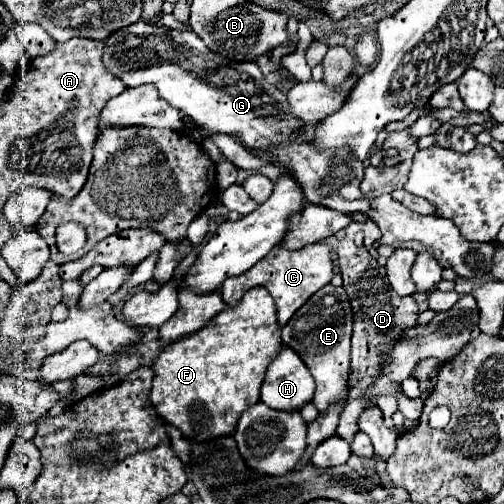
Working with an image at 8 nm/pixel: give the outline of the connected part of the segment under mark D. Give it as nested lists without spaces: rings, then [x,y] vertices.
[[[343,239],[337,245],[337,261],[341,267],[343,287],[349,295],[351,307],[353,307],[353,339],[351,339],[351,393],[349,401],[341,413],[337,435],[345,441],[353,441],[353,435],[359,431],[357,419],[361,417],[361,411],[365,407],[375,405],[377,401],[365,397],[371,383],[381,377],[381,355],[389,355],[389,351],[395,347],[395,343],[403,337],[405,329],[413,327],[417,323],[419,305],[413,297],[399,297],[387,281],[387,273],[383,267],[375,263],[375,259],[369,255],[367,247],[357,247],[351,239]]]

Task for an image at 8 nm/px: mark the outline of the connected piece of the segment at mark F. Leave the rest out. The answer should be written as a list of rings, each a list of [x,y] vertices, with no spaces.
[[[253,287],[243,295],[239,305],[227,307],[225,311],[215,315],[207,327],[161,349],[153,365],[155,379],[151,403],[165,423],[177,427],[183,437],[197,443],[219,439],[221,435],[233,435],[241,413],[259,401],[259,389],[265,379],[265,371],[281,349],[281,325],[277,323],[277,307],[273,303],[273,297],[269,295],[269,291],[265,291],[265,287]]]

